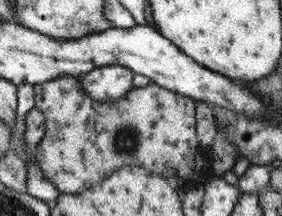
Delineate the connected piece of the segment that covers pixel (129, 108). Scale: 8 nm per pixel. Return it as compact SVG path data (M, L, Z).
M61 76L34 85L35 109L45 115L46 132L35 147L35 155L43 177L58 187L61 194L81 193L95 185L113 171L127 165L141 167L149 173L163 175L172 181L173 171L187 179L191 186L204 185L211 173L211 155L200 145L196 134L195 102L186 95L176 94L153 83L133 87L122 98L97 102L81 88L81 76Z

